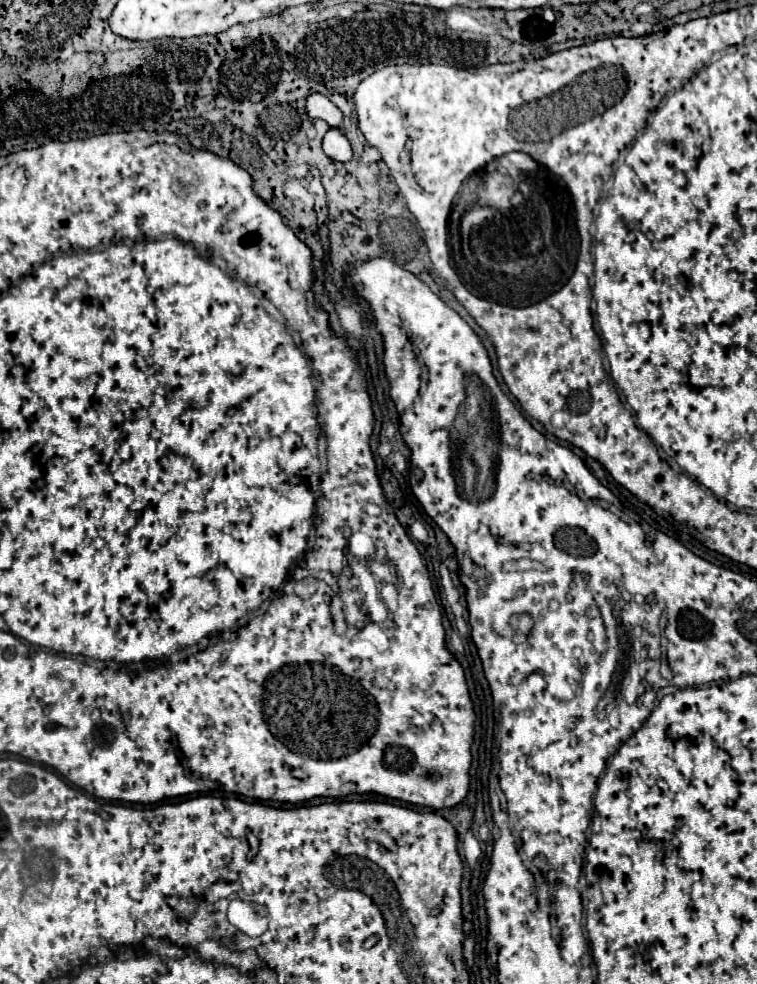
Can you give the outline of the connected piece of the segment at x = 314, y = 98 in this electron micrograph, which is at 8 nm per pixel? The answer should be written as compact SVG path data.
M313 93L307 97L307 115L311 119L317 119L317 117L325 119L333 129L341 129L343 125L341 109L321 93Z

